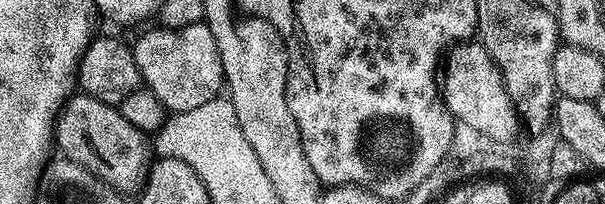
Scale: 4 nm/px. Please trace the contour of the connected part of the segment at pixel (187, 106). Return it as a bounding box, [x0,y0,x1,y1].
[132,23,225,113]

